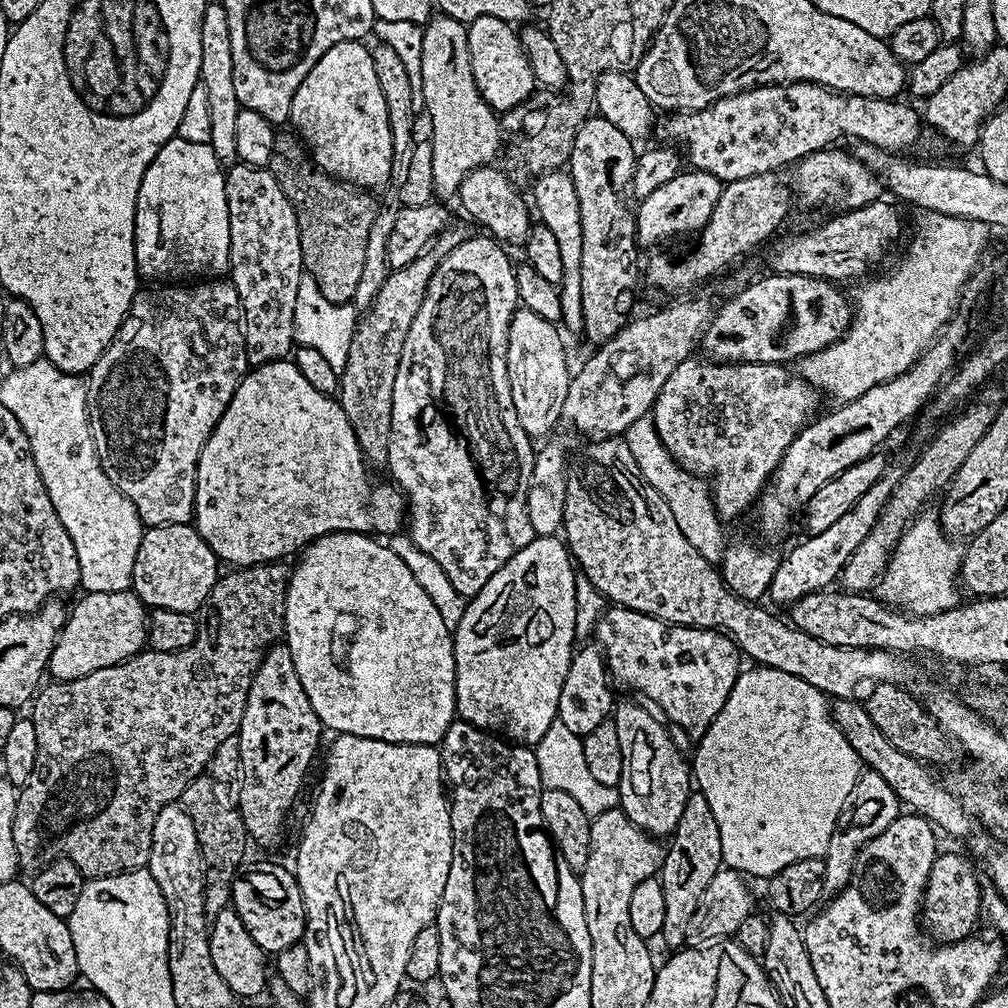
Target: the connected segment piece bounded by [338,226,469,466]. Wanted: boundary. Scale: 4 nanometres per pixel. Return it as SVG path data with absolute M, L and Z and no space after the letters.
M445 228L421 256L410 262L410 266L389 271L382 290L378 290L372 305L357 319L354 338L350 338L350 358L346 358L346 366L339 373L338 399L346 418L350 418L354 438L358 438L358 446L369 465L384 466L388 462L394 378L398 378L398 362L402 362L406 334L410 334L410 325L414 318L418 318L418 306L422 306L422 298L426 298L426 290L430 286L430 278L434 278L436 268L463 245L460 243L464 239L469 239L467 236L468 232L464 228Z

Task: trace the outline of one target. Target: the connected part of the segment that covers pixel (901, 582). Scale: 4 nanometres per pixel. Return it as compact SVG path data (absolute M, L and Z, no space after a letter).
M917 515L912 525L904 531L888 560L887 570L874 589L875 595L885 604L914 616L945 612L957 607L962 600L956 593L962 561L961 545L956 545L959 543L946 535L935 515L924 515Z

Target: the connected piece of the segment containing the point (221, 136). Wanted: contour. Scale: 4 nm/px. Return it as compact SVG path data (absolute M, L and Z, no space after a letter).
M210 2L204 11L202 22L202 66L200 83L206 87L209 99L210 145L221 165L230 166L237 159L235 149L235 119L240 112L240 104L234 89L233 55L230 45L229 19L226 18L223 3Z

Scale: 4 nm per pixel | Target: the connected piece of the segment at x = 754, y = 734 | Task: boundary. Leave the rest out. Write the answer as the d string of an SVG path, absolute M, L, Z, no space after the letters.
M754 666L752 670L745 669L737 676L735 685L732 687L730 698L725 706L714 718L712 727L702 737L704 748L700 748L690 756L690 771L694 777L695 787L710 802L710 810L714 810L714 818L718 822L718 834L722 834L722 858L727 867L749 877L761 876L767 878L778 874L782 866L790 866L790 862L798 862L802 858L823 857L824 851L830 846L830 838L836 829L838 814L850 794L854 790L856 779L862 771L857 756L852 746L843 738L835 740L832 736L824 736L824 732L832 734L838 732L831 713L831 705L826 695L811 686L808 682L795 678L792 674L783 673L773 668Z

